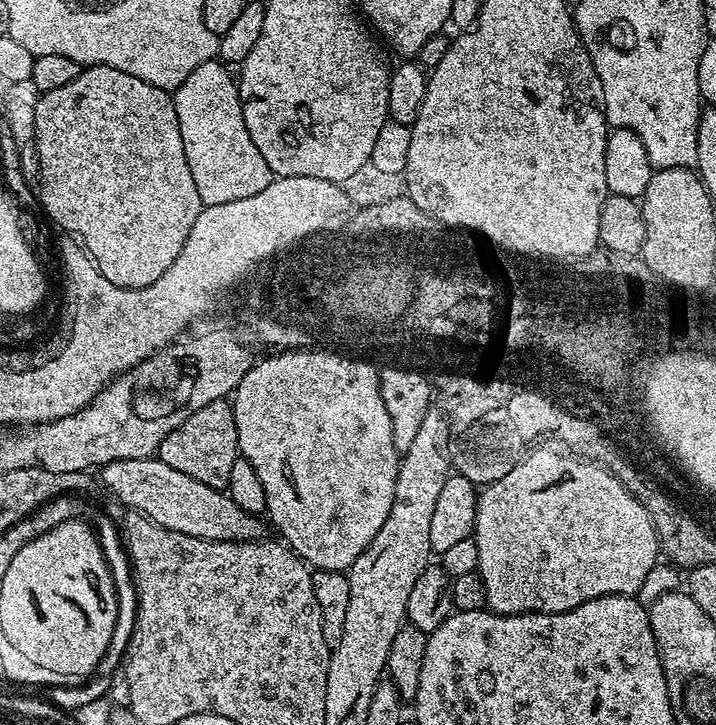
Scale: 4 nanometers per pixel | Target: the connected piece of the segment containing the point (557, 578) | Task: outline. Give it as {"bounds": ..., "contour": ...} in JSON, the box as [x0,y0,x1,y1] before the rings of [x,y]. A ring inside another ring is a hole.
{"bounds":[474,446,662,616],"contour":[[[544,446],[537,447],[535,450],[529,451],[528,455],[520,461],[518,466],[514,466],[514,470],[510,470],[510,474],[506,474],[506,478],[502,478],[498,482],[487,485],[476,497],[476,527],[474,529],[474,539],[478,546],[478,575],[482,578],[484,589],[486,590],[486,604],[493,612],[497,612],[500,616],[521,616],[527,612],[565,612],[566,610],[574,610],[578,606],[582,606],[582,602],[590,602],[594,598],[602,598],[603,596],[636,596],[642,582],[646,579],[646,574],[649,574],[652,567],[654,567],[661,559],[662,553],[660,551],[660,538],[656,533],[656,527],[652,521],[652,516],[641,504],[640,500],[628,491],[628,487],[624,485],[619,475],[615,471],[611,471],[608,476],[604,476],[608,469],[602,466],[591,466],[588,464],[568,464],[568,460],[560,460],[557,455],[548,453],[548,448]]]}

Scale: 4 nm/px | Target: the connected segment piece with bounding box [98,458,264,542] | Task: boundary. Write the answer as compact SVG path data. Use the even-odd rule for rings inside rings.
M134 458L133 460L119 460L103 465L99 469L98 480L105 484L125 505L125 509L140 512L149 516L158 526L166 530L174 530L182 534L190 534L194 538L202 538L213 542L256 542L261 539L264 528L260 516L252 516L234 498L230 498L227 491L206 486L206 482L198 482L198 478L190 478L190 474L182 474L182 470L174 470L174 466L166 466L158 458Z

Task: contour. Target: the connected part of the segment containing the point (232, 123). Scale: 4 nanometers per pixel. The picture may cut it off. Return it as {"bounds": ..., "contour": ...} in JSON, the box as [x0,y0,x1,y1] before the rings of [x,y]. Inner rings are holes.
{"bounds":[173,60,274,207],"contour":[[[211,60],[198,66],[173,93],[186,160],[205,207],[253,197],[274,178],[270,166],[246,130],[239,83],[230,72],[226,64]]]}

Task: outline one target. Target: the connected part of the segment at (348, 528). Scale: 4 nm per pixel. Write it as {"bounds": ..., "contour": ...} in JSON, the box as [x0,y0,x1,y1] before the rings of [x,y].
{"bounds":[230,350,401,572],"contour":[[[299,350],[277,352],[265,355],[265,360],[257,359],[252,368],[238,382],[236,391],[230,397],[234,410],[234,426],[238,426],[238,446],[240,456],[254,466],[258,479],[262,481],[262,490],[266,490],[264,512],[272,519],[274,527],[280,531],[279,539],[291,548],[305,564],[316,570],[334,570],[344,572],[374,542],[374,534],[382,530],[382,522],[390,514],[390,506],[396,501],[396,479],[400,469],[401,453],[394,446],[394,430],[390,428],[390,414],[386,414],[386,405],[382,402],[380,373],[377,365],[367,364],[364,360],[355,360],[355,355],[339,356],[336,350]]]}

